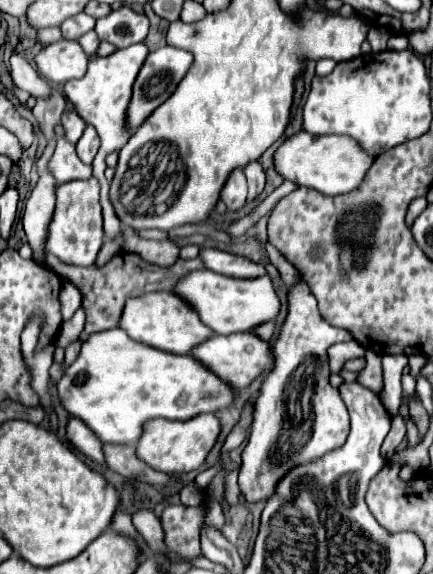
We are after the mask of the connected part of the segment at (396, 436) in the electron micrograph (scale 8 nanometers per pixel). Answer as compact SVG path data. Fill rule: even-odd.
M402 414L392 416L392 428L390 428L390 432L388 432L388 436L386 436L384 444L382 444L382 452L384 452L384 458L386 458L386 460L392 458L392 454L394 454L396 448L398 448L398 444L404 440L406 432L408 432L408 428L406 428L406 418L404 418Z

